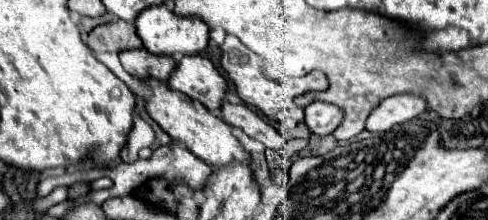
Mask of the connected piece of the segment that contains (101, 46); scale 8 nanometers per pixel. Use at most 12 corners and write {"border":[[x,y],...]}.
{"border":[[116,20],[88,34],[94,52],[142,48],[132,22]]}

